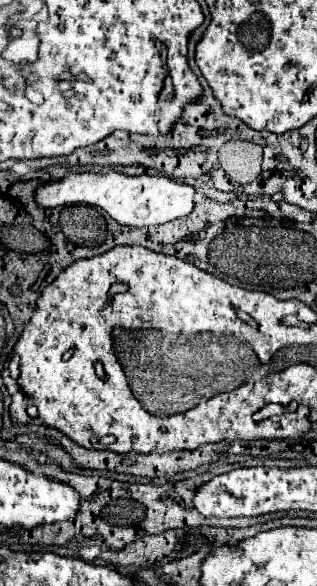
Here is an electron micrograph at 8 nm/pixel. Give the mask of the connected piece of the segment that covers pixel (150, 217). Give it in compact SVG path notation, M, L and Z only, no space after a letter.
M108 171L104 175L98 173L70 173L62 181L44 183L36 189L36 201L44 207L56 205L72 205L72 203L88 203L102 207L112 219L120 225L130 227L150 227L162 225L174 219L188 215L194 209L194 189L190 185L178 183L164 175L140 175L128 177L122 173Z

